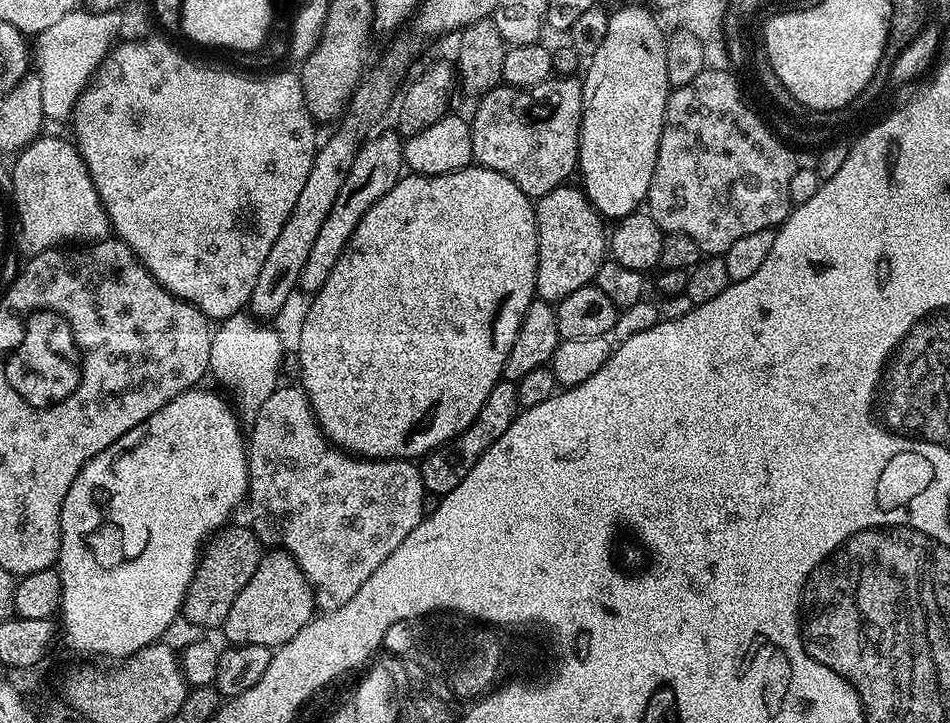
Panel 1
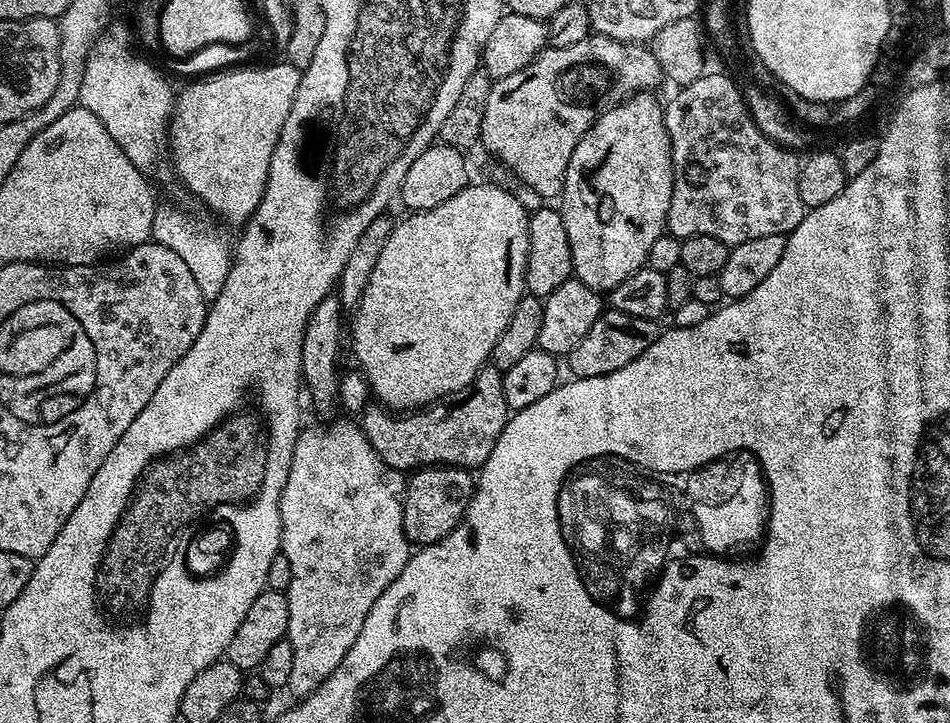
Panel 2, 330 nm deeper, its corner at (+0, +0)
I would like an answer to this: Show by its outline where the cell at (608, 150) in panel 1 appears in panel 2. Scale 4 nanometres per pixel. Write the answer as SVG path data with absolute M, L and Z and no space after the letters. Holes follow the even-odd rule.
M651 91L637 92L621 99L621 104L613 103L597 116L578 146L574 146L574 154L570 154L564 189L558 197L558 211L562 222L566 222L566 238L570 238L575 279L601 294L611 292L622 278L630 278L634 270L645 267L650 246L665 235L668 227L672 197L672 147L661 101L652 96L655 95Z

